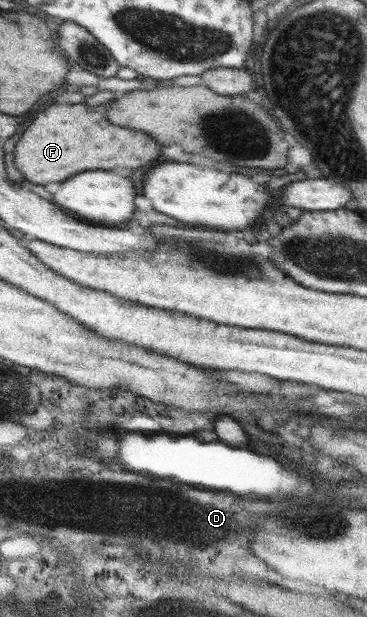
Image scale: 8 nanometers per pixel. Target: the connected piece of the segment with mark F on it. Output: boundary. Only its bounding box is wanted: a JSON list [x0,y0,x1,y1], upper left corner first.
[17,105,159,185]

